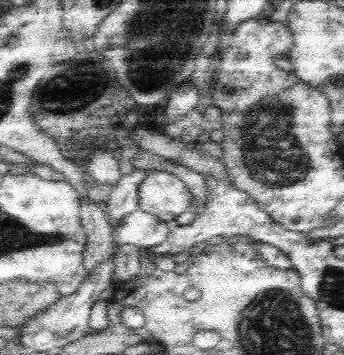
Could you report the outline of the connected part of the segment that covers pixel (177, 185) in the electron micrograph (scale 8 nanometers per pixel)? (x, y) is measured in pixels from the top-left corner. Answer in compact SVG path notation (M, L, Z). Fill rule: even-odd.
M168 172L148 174L139 190L139 208L164 222L168 231L178 227L176 217L189 211L194 201L188 186Z

